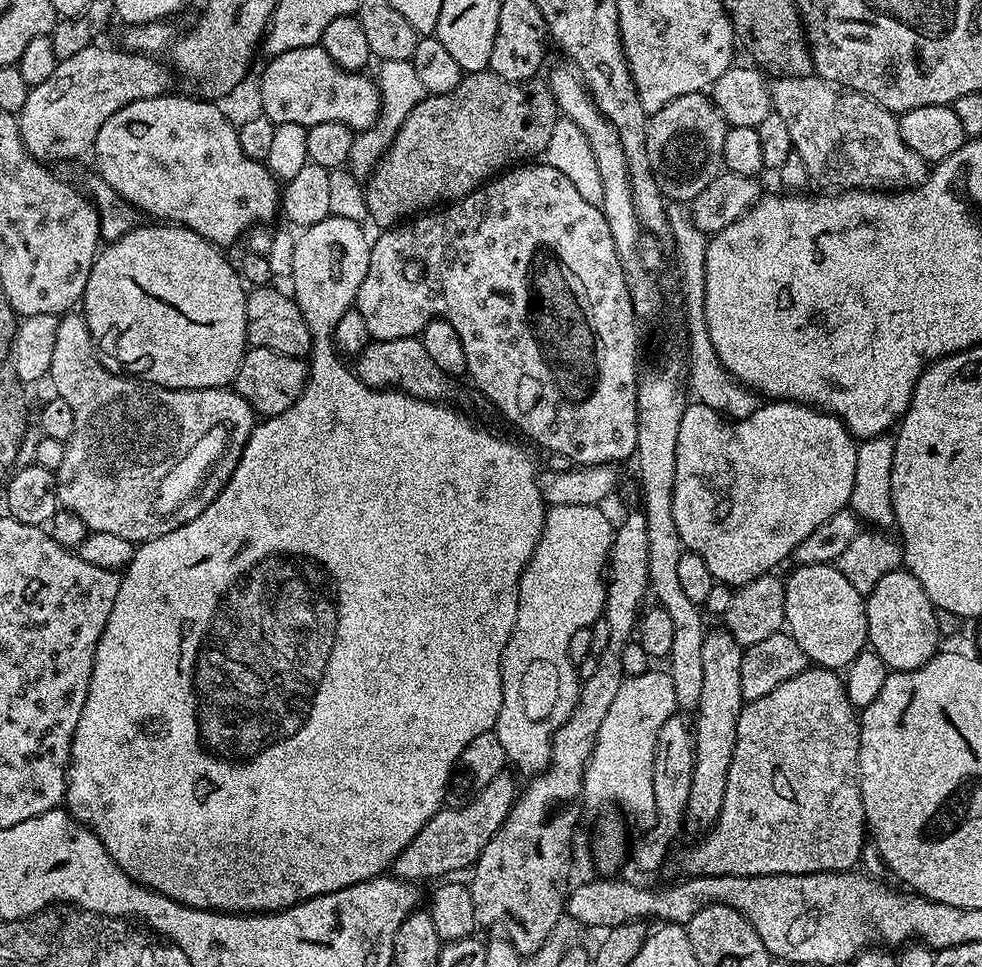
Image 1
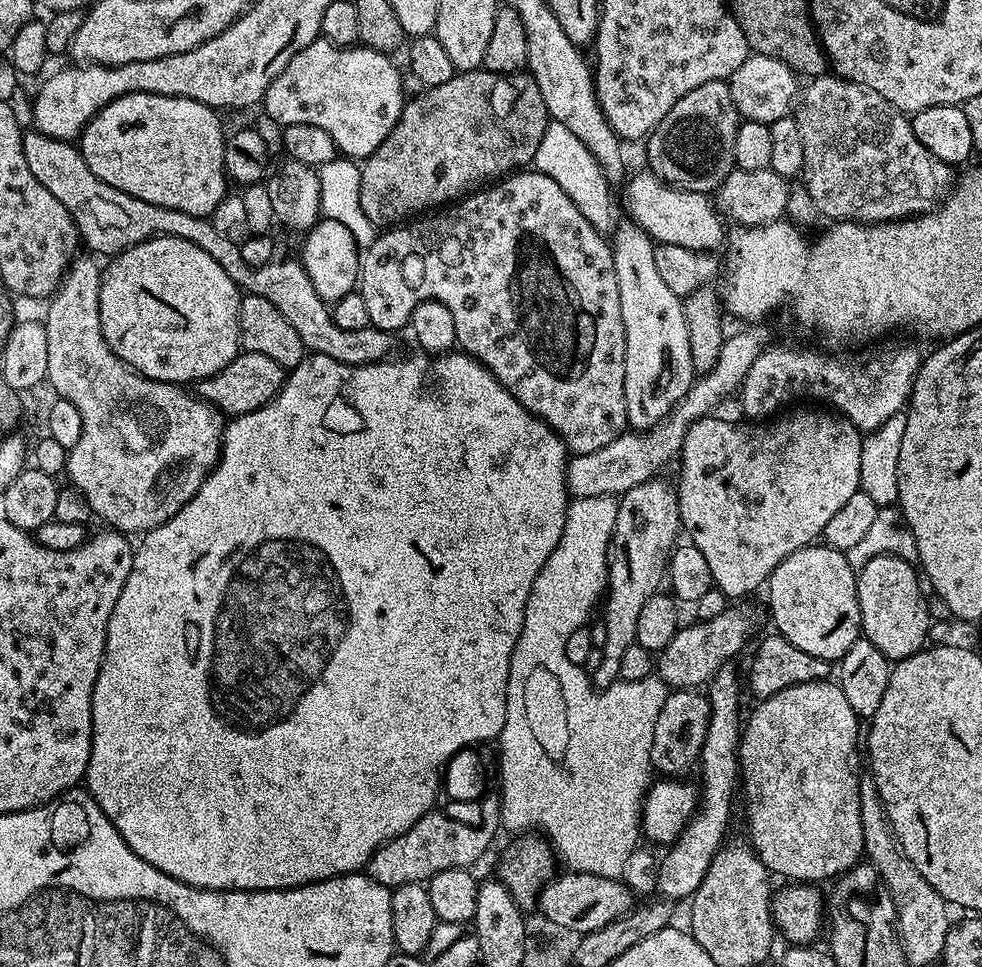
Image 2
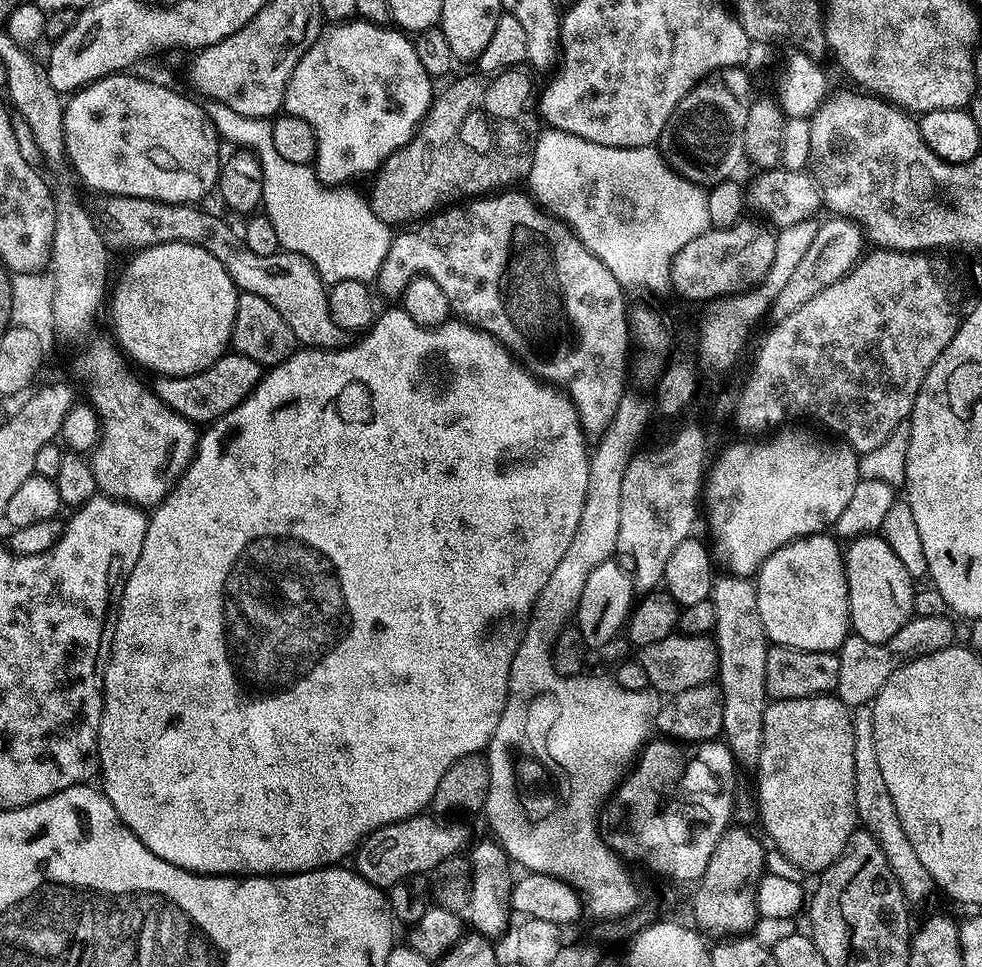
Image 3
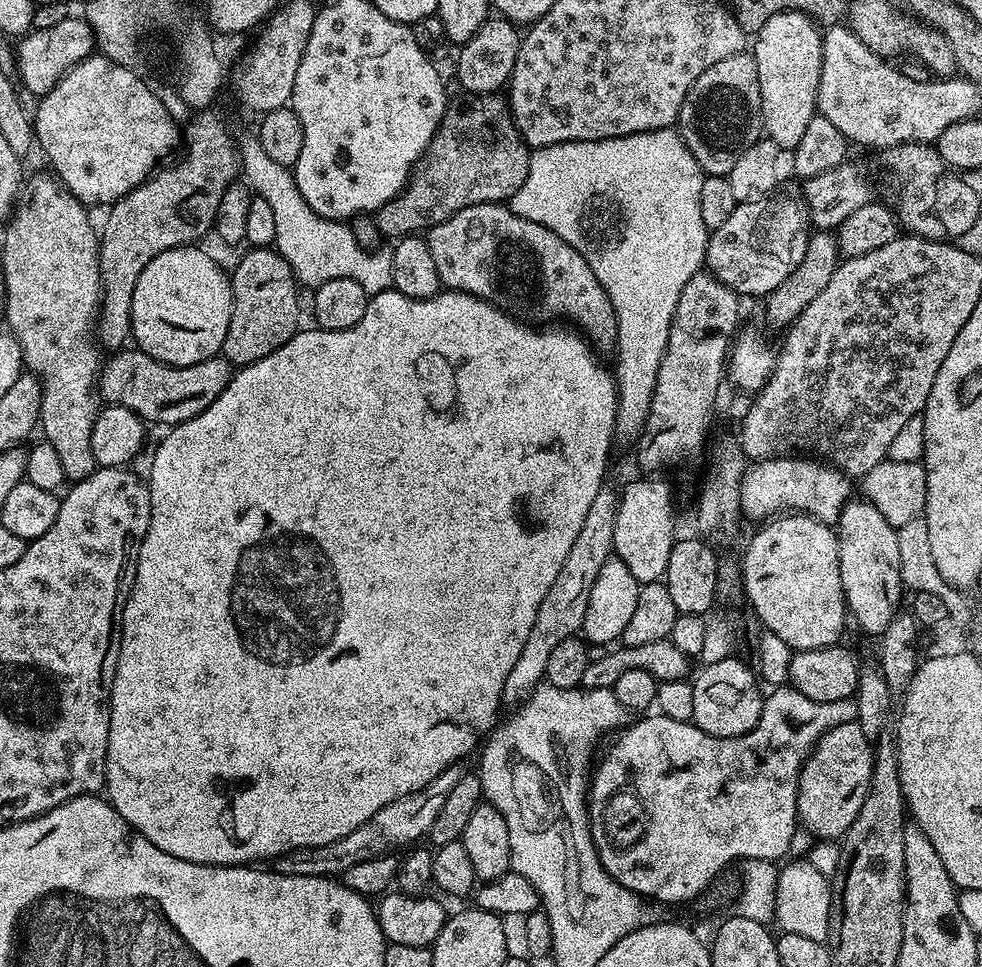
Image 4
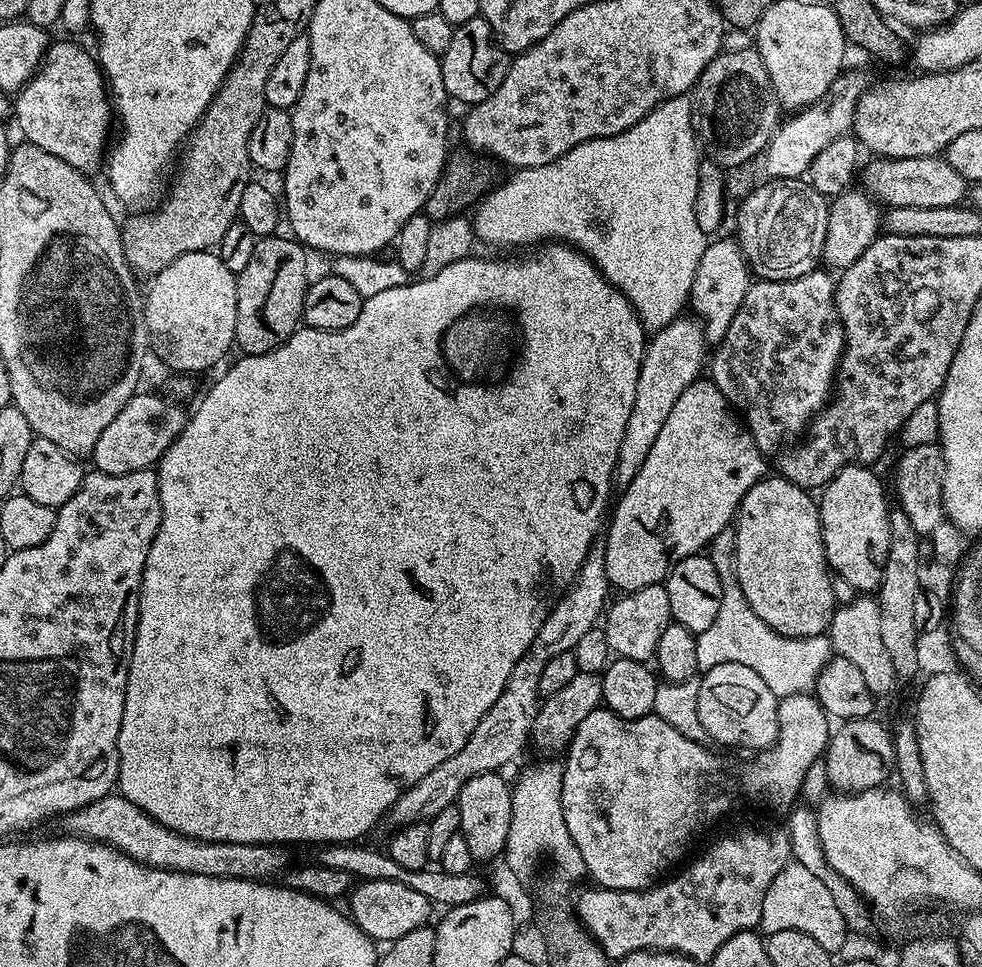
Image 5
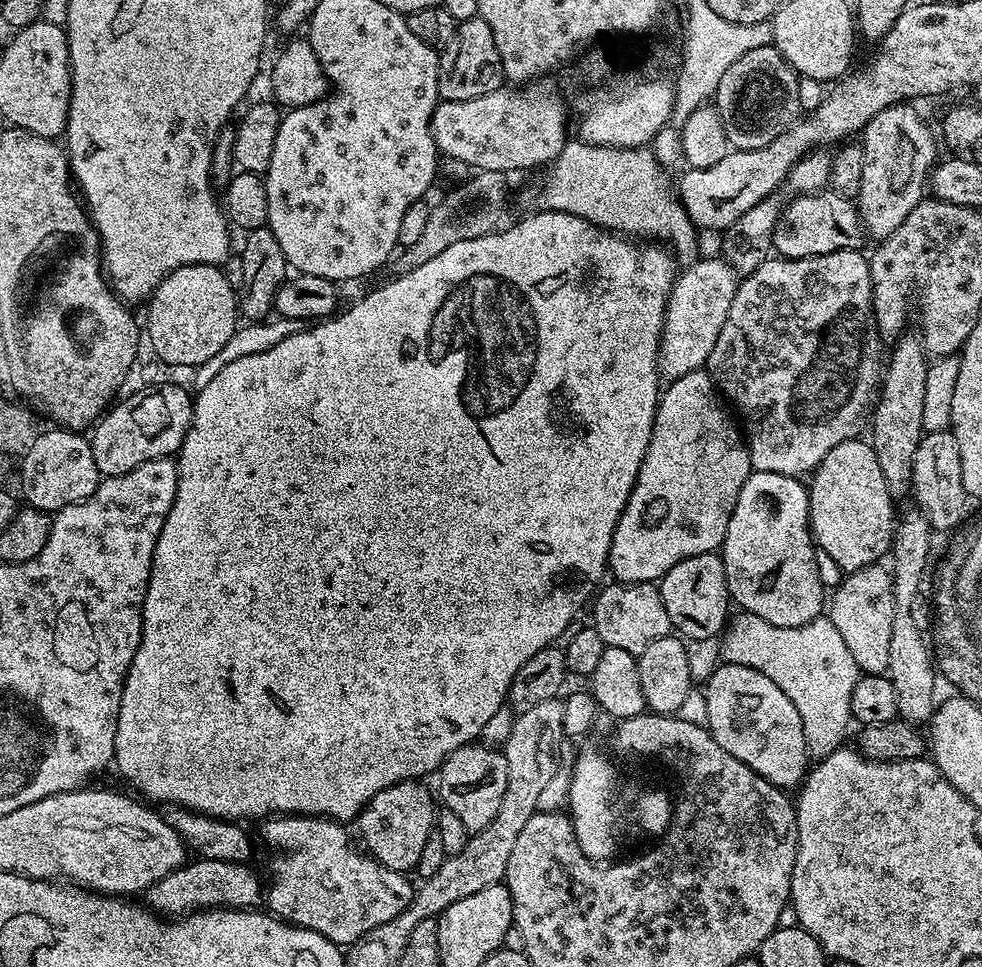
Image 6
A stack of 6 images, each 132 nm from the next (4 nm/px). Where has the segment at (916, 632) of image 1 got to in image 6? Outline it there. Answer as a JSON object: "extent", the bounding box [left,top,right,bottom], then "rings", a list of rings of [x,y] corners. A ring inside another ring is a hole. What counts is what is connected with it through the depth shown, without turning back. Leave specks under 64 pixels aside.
{"extent":[808,438,894,574],"rings":[[[853,438],[843,440],[811,473],[812,484],[808,489],[808,522],[812,530],[812,539],[819,551],[824,552],[847,574],[862,570],[866,566],[883,561],[892,547],[894,501],[886,490],[886,478],[882,478],[882,469],[878,467],[878,458],[867,439]]]}

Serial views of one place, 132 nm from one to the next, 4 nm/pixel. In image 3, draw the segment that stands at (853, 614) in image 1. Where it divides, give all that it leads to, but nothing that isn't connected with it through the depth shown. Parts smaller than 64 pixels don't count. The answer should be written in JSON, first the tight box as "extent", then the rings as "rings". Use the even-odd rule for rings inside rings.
{"extent":[754,534,849,652],"rings":[[[828,534],[792,540],[786,546],[774,550],[774,554],[766,558],[766,562],[756,573],[754,583],[758,594],[758,614],[762,614],[762,626],[773,645],[815,652],[836,652],[843,645],[843,640],[849,636],[848,583],[844,569],[844,552],[835,542],[837,543]]]}

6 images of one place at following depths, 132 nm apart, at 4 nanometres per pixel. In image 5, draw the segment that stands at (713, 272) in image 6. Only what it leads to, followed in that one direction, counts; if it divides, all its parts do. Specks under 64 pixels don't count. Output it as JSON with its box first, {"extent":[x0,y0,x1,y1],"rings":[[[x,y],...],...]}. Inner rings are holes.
{"extent":[614,315,706,486],"rings":[[[681,315],[664,328],[655,329],[653,336],[656,337],[647,341],[644,350],[638,390],[634,390],[634,406],[630,406],[630,422],[626,422],[626,434],[622,434],[622,446],[618,446],[614,480],[620,486],[634,482],[634,474],[642,470],[642,462],[646,462],[646,454],[650,454],[650,446],[654,446],[662,430],[662,422],[666,422],[670,410],[674,410],[674,402],[678,402],[686,386],[701,379],[703,372],[700,371],[706,368],[704,326],[699,319]]]}

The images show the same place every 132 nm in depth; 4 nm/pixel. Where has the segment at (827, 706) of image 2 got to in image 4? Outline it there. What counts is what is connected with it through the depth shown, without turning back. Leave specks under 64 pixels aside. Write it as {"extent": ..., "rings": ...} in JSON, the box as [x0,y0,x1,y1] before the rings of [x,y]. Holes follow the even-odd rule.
{"extent":[796,722,873,840],"rings":[[[855,722],[839,724],[829,728],[808,753],[800,765],[800,777],[796,783],[796,815],[799,823],[804,824],[816,836],[824,840],[843,837],[849,826],[858,818],[858,810],[862,810],[862,802],[868,793],[872,777],[873,747],[862,734],[862,726]]]}

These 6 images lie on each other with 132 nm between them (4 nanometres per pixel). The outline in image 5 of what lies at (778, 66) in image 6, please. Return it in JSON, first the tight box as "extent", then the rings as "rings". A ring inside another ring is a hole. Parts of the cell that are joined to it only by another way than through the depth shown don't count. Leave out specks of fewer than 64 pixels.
{"extent":[692,47,781,170],"rings":[[[755,47],[721,51],[702,70],[694,89],[692,122],[703,155],[721,168],[731,170],[747,160],[755,161],[781,120],[780,100]]]}

